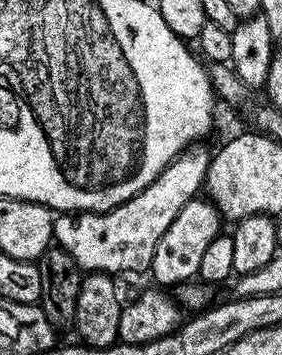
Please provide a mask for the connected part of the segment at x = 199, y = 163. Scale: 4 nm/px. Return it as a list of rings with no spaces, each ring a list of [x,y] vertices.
[[[189,148],[180,154],[166,167],[154,181],[142,188],[138,196],[126,200],[121,206],[103,212],[60,212],[53,217],[54,232],[52,233],[55,245],[62,247],[78,263],[81,271],[94,274],[136,274],[139,270],[147,271],[154,260],[154,248],[158,248],[158,240],[170,224],[174,224],[174,216],[182,212],[182,208],[190,199],[201,193],[204,177],[208,171],[209,151]]]

